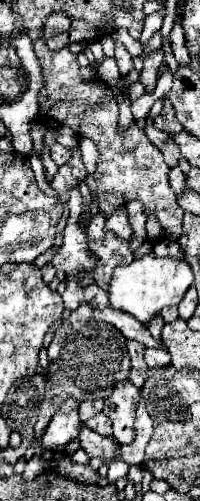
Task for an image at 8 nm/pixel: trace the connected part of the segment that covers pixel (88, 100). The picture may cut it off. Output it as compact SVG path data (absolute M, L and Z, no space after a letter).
M34 40L34 54L42 66L42 76L44 76L44 86L38 92L38 120L57 120L60 125L69 125L76 134L84 135L92 138L96 142L96 146L100 148L100 162L98 162L98 170L96 170L96 182L98 182L98 198L100 198L100 206L102 206L102 214L110 216L114 210L124 208L130 200L140 198L146 212L148 214L156 214L168 240L178 240L180 232L182 232L182 216L184 210L178 206L176 202L176 194L170 188L168 182L168 172L170 168L166 166L162 152L146 138L146 134L138 128L136 121L126 128L124 132L118 132L119 107L116 102L116 92L114 88L106 86L100 78L98 80L84 80L80 76L80 70L76 68L76 56L68 50L50 50L44 40Z

